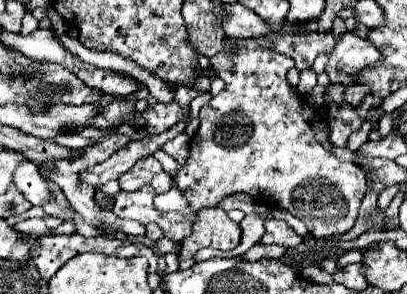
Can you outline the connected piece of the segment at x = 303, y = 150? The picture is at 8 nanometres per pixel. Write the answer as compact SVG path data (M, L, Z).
M237 39L233 43L241 45L235 53L229 53L229 49L223 47L223 51L211 57L211 67L225 81L225 91L201 109L201 125L191 139L189 157L185 165L177 169L177 175L173 175L173 183L187 199L189 211L195 213L201 207L217 207L233 193L249 193L255 201L265 203L267 207L279 207L293 213L315 237L331 237L349 231L367 191L365 173L355 163L337 159L331 149L325 149L317 141L313 125L303 117L303 113L317 113L317 107L311 105L307 97L299 95L285 77L295 65L293 59L261 49L255 39Z

